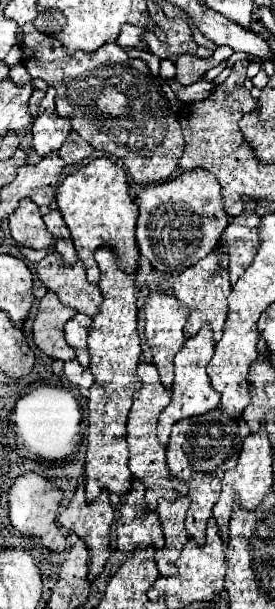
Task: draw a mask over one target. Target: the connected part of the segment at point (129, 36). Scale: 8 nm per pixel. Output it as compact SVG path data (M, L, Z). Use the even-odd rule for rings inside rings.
M123 26L123 30L121 30L121 34L119 34L119 38L115 40L123 50L129 50L129 48L139 48L139 50L147 50L149 52L149 48L147 48L147 42L143 40L143 36L145 36L145 30L143 28L137 28L137 26Z

